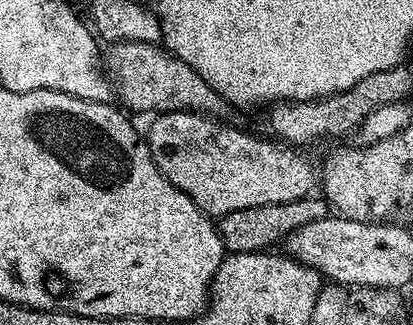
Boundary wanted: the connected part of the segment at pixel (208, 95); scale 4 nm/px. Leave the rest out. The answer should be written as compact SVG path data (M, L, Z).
M119 41L112 44L105 53L105 69L113 82L113 93L118 104L124 110L135 113L175 113L179 109L185 109L193 113L202 113L208 117L222 119L228 123L236 119L236 110L231 102L225 100L219 92L193 67L189 67L184 61L172 57L166 48L149 42Z

